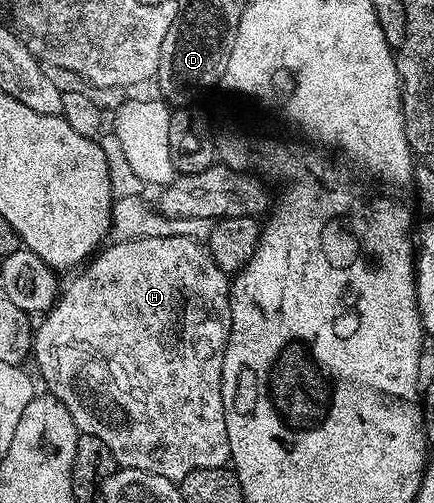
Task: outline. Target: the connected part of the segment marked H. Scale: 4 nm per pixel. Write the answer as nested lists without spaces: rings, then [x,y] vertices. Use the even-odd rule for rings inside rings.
[[[169,236],[169,237],[168,237],[168,238],[148,238],[148,237],[142,237],[142,238],[140,238],[140,239],[139,239],[139,240],[134,240],[134,241],[126,241],[126,242],[120,242],[120,243],[119,243],[119,244],[110,244],[110,245],[109,245],[109,246],[106,246],[106,247],[103,247],[103,248],[102,248],[102,249],[101,249],[101,251],[99,251],[99,252],[98,252],[98,253],[97,253],[97,255],[95,255],[95,256],[94,256],[94,257],[93,257],[93,259],[91,259],[91,260],[90,260],[90,261],[89,261],[89,263],[87,263],[87,264],[86,264],[86,265],[85,265],[85,267],[83,267],[83,268],[82,268],[82,269],[81,269],[81,271],[79,271],[79,272],[78,272],[78,273],[77,273],[77,275],[78,275],[78,274],[79,274],[79,276],[78,276],[78,277],[76,277],[76,278],[75,278],[75,280],[74,280],[74,281],[72,281],[72,282],[71,282],[71,284],[70,284],[70,285],[68,285],[68,286],[67,286],[67,288],[66,288],[66,285],[65,285],[65,287],[63,287],[63,288],[62,288],[62,289],[61,289],[61,292],[60,292],[60,295],[59,295],[59,297],[58,297],[58,299],[57,299],[57,300],[55,300],[55,302],[54,302],[54,306],[53,306],[53,308],[51,308],[51,309],[50,309],[50,311],[49,311],[49,312],[47,312],[47,313],[45,313],[45,315],[43,315],[43,316],[42,316],[42,317],[41,317],[41,320],[42,320],[42,325],[40,325],[40,326],[39,326],[39,328],[38,328],[38,325],[37,325],[37,328],[36,328],[36,331],[35,331],[35,332],[34,332],[34,346],[33,346],[33,349],[32,349],[32,360],[35,360],[35,362],[36,362],[36,363],[38,363],[38,372],[39,372],[39,373],[38,373],[38,372],[37,372],[37,375],[38,375],[38,376],[39,376],[39,377],[40,377],[40,380],[41,380],[41,376],[40,376],[40,375],[42,375],[42,380],[43,380],[43,382],[44,382],[44,383],[46,383],[46,384],[47,384],[47,386],[48,386],[48,387],[50,387],[50,388],[47,388],[47,389],[50,389],[50,390],[52,390],[52,394],[53,394],[53,395],[54,395],[54,396],[55,396],[55,397],[56,397],[56,399],[58,399],[58,400],[59,400],[59,401],[60,401],[60,402],[64,402],[64,406],[65,406],[65,407],[66,407],[66,409],[67,409],[67,410],[68,410],[68,414],[72,414],[72,422],[76,422],[76,426],[77,426],[77,427],[78,427],[78,430],[79,430],[79,433],[81,433],[81,435],[84,435],[84,436],[91,436],[91,437],[92,437],[92,438],[100,438],[100,442],[104,442],[104,446],[108,446],[108,447],[109,447],[109,448],[110,448],[110,449],[111,449],[111,450],[112,450],[112,454],[113,454],[113,455],[114,455],[114,462],[115,462],[115,465],[118,465],[118,466],[121,466],[121,467],[124,467],[124,468],[135,468],[135,469],[136,469],[136,470],[144,470],[144,471],[145,471],[145,472],[151,472],[151,473],[152,473],[152,474],[156,474],[156,475],[157,475],[157,476],[163,476],[163,477],[164,477],[164,478],[168,478],[168,479],[169,479],[169,480],[172,480],[172,481],[175,481],[175,482],[180,482],[180,481],[181,481],[181,480],[182,480],[182,479],[183,479],[183,478],[185,478],[185,477],[186,477],[186,476],[187,476],[187,475],[188,475],[188,474],[192,474],[192,470],[208,470],[208,469],[209,469],[209,468],[221,468],[221,467],[223,467],[223,465],[225,465],[225,464],[226,464],[226,463],[227,463],[227,461],[229,461],[229,460],[230,460],[230,443],[229,443],[229,442],[228,442],[228,426],[224,426],[224,398],[223,398],[223,397],[222,397],[222,363],[223,363],[223,362],[224,362],[224,354],[225,354],[225,353],[226,353],[226,347],[227,347],[227,346],[228,346],[228,338],[229,338],[229,337],[230,337],[230,285],[231,285],[231,283],[232,283],[232,280],[231,280],[231,277],[230,277],[230,276],[229,276],[229,275],[227,275],[227,273],[224,273],[224,272],[222,272],[222,271],[221,271],[221,270],[220,270],[220,266],[216,266],[216,262],[215,262],[215,261],[214,261],[214,260],[213,260],[213,258],[211,258],[211,257],[210,257],[210,253],[209,253],[209,251],[207,251],[207,249],[206,249],[206,248],[205,248],[205,247],[203,247],[203,245],[202,245],[202,248],[201,248],[201,246],[200,246],[200,245],[198,245],[198,244],[201,244],[201,243],[199,243],[199,241],[198,241],[198,240],[197,240],[197,239],[194,239],[194,238],[191,238],[191,237],[189,237],[189,236]],[[116,344],[118,344],[118,346],[120,346],[120,344],[122,344],[122,354],[130,354],[130,378],[128,378],[128,380],[136,380],[136,378],[132,378],[132,376],[138,376],[138,382],[118,382],[118,380],[114,380],[114,376],[112,376],[112,374],[110,374],[110,372],[108,372],[108,364],[110,364],[110,366],[114,366],[114,362],[112,362],[112,360],[116,360],[116,358],[112,358],[112,356],[114,356],[114,354],[120,354],[120,348],[116,348]],[[88,346],[92,346],[92,356],[94,356],[94,360],[96,360],[96,362],[98,362],[98,358],[102,358],[102,360],[104,360],[104,364],[98,364],[98,368],[100,368],[100,372],[104,372],[104,376],[106,376],[106,378],[104,378],[104,380],[110,380],[110,382],[104,382],[104,392],[106,392],[106,390],[108,390],[108,388],[110,388],[110,394],[114,394],[114,396],[110,396],[110,400],[114,400],[114,402],[116,402],[116,406],[120,406],[120,404],[122,404],[122,406],[126,406],[126,408],[128,408],[128,410],[126,410],[126,408],[124,408],[124,410],[122,410],[122,408],[118,408],[118,410],[116,410],[116,408],[110,408],[110,410],[112,410],[112,412],[90,412],[90,398],[86,398],[86,406],[80,406],[80,400],[78,400],[78,398],[76,398],[76,394],[72,394],[72,376],[74,376],[74,378],[78,378],[78,376],[84,376],[84,372],[82,372],[82,370],[80,370],[80,368],[78,368],[78,366],[80,366],[80,364],[82,364],[82,362],[72,362],[72,358],[76,358],[76,360],[82,360],[82,358],[86,358],[86,364],[88,364]]]

